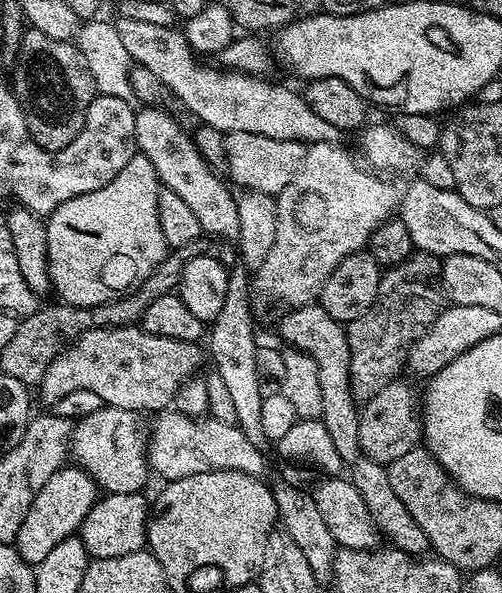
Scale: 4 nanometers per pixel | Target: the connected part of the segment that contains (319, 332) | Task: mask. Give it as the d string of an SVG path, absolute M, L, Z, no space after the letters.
M320 304L299 306L285 311L286 315L278 322L278 334L283 338L287 347L306 353L316 362L319 368L320 395L323 401L323 410L320 417L324 427L328 430L333 447L342 457L347 467L354 466L352 481L356 492L360 492L360 500L364 500L364 508L368 508L370 519L383 539L386 538L391 547L403 550L411 556L422 556L430 550L430 541L408 516L408 508L400 504L396 492L392 492L392 480L388 480L388 469L381 462L373 462L371 458L363 458L362 449L358 444L359 407L356 405L353 393L350 390L349 378L349 348L346 339L346 327L343 323L332 320L328 312Z

